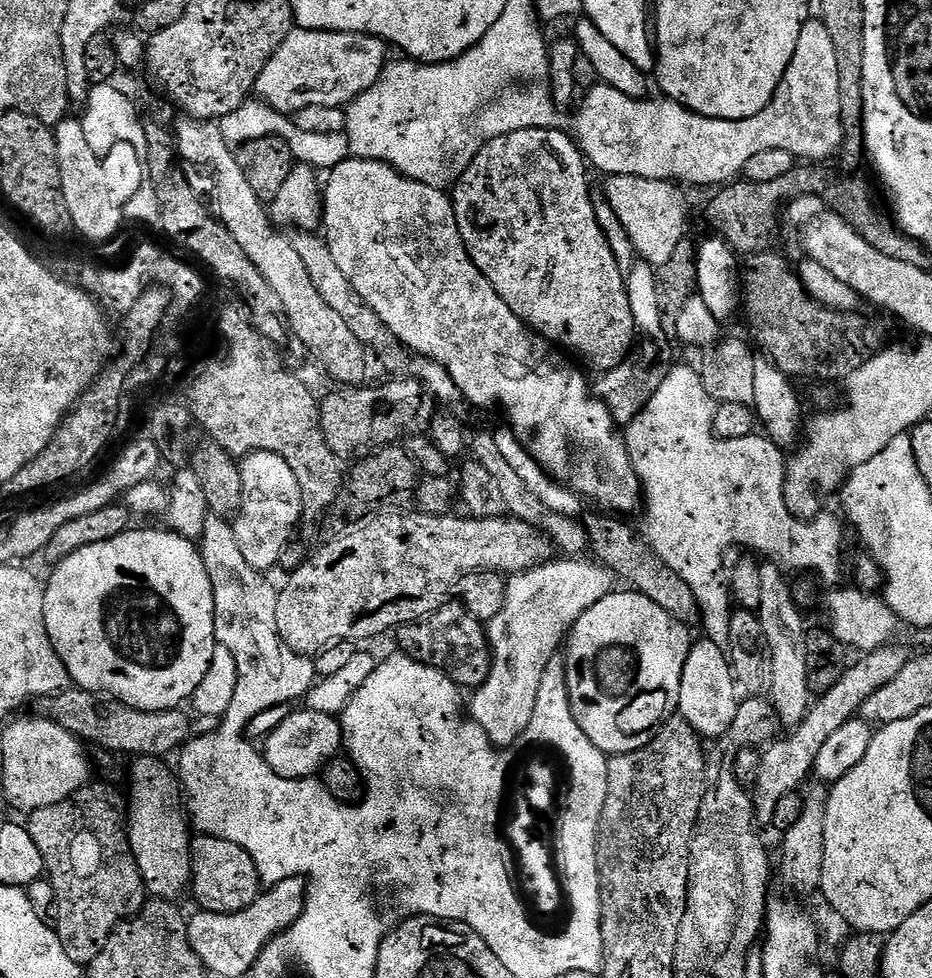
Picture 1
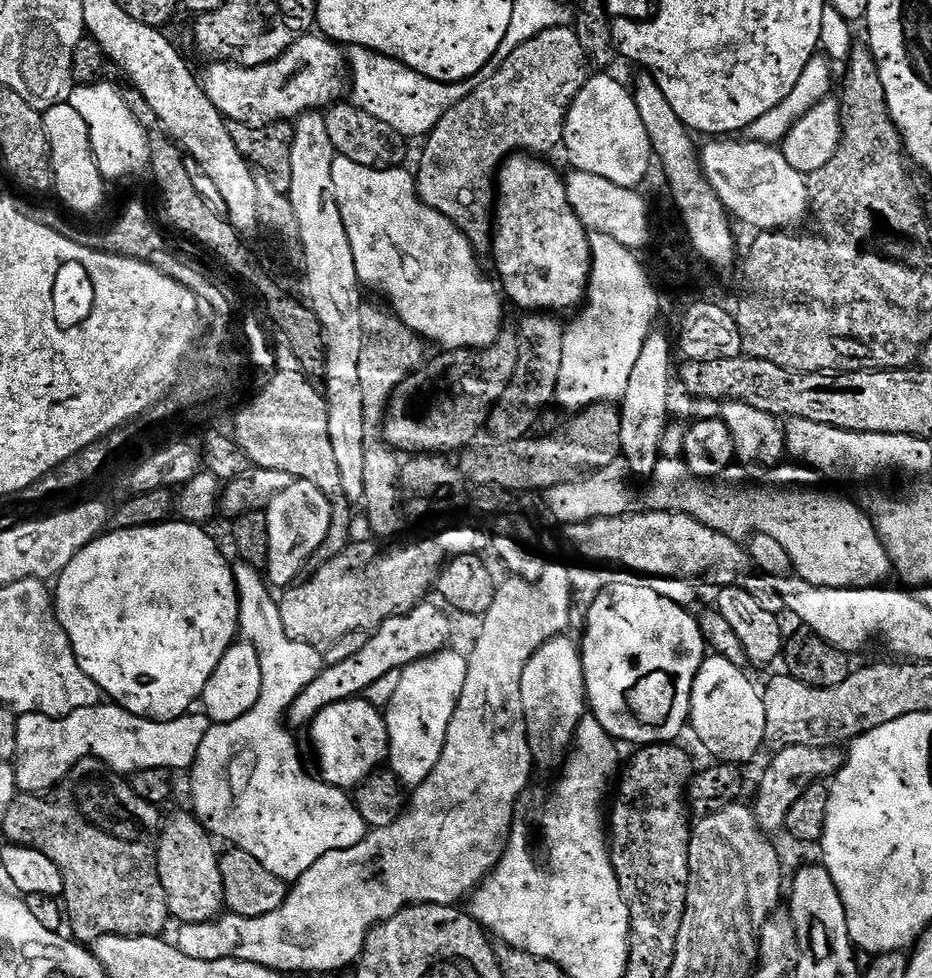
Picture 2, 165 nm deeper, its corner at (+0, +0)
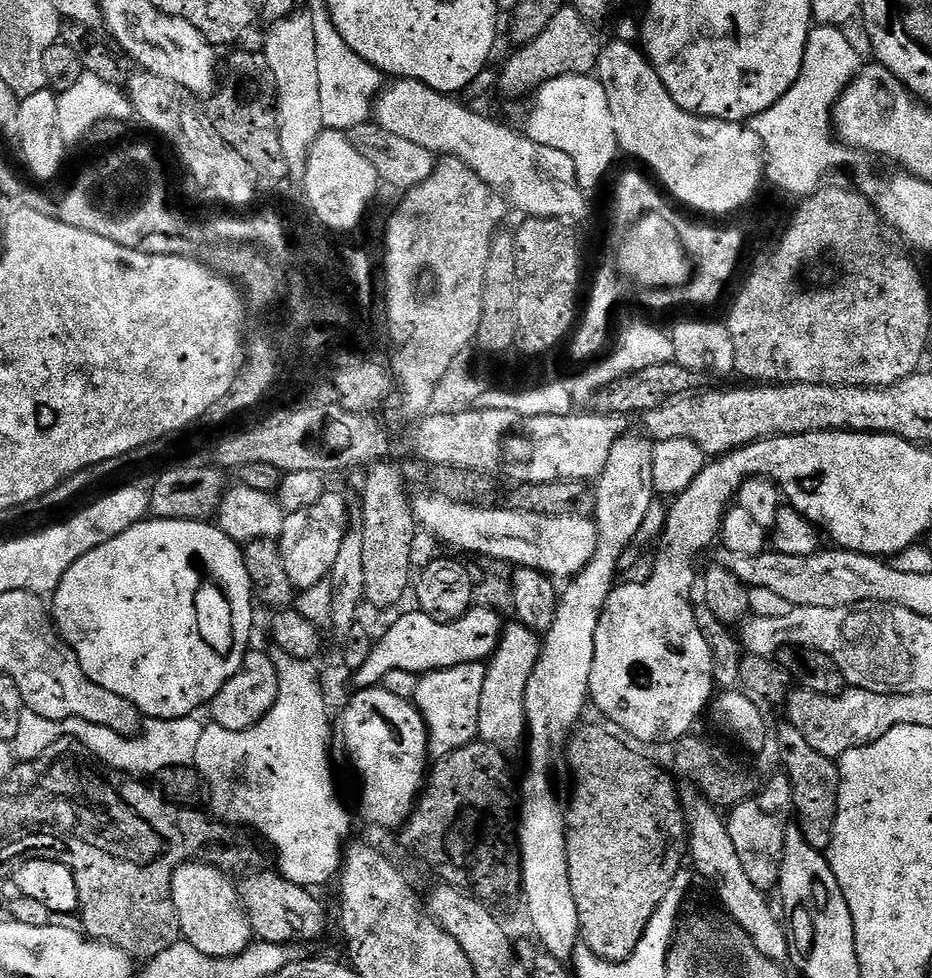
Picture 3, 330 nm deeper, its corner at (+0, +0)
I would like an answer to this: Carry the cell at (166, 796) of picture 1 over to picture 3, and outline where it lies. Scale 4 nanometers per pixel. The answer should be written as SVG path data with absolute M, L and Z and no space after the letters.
M187 862L172 876L172 901L178 914L181 937L214 958L240 955L254 940L237 885L228 880L231 880L229 873L203 862Z

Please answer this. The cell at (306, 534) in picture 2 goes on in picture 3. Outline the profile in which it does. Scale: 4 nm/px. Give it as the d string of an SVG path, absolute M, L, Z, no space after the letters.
M332 490L325 491L314 506L285 515L278 543L282 562L286 562L286 574L290 574L290 582L297 590L318 586L318 582L331 577L334 561L338 559L338 549L342 547L342 538L346 538L349 531L348 504Z

